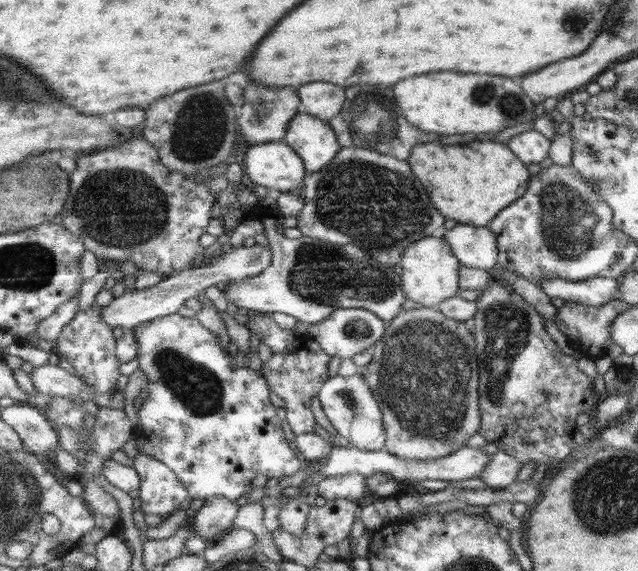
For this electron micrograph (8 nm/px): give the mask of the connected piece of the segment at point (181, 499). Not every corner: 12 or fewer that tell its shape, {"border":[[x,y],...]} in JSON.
{"border":[[138,452],[144,514],[173,515],[190,492],[177,472]]}

